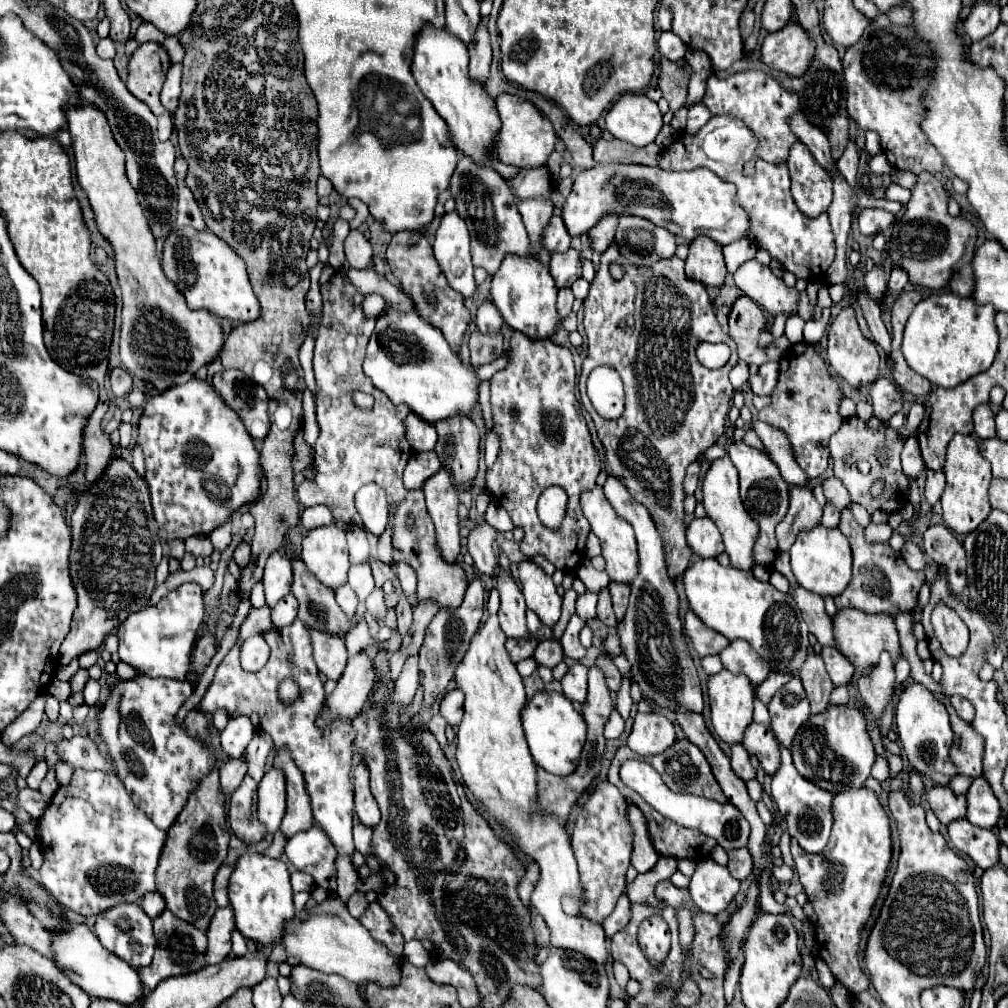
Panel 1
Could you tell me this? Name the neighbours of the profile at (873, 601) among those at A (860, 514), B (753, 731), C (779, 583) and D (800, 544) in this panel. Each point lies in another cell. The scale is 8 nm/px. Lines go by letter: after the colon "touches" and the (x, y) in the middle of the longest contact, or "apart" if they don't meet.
A: touches (854, 518)
B: apart
C: apart
D: touches (851, 560)

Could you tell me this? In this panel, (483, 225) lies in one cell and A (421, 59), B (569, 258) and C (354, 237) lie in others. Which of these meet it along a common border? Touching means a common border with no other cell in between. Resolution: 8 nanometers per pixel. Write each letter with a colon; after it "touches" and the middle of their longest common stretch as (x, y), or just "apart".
A: touches (473, 159)
B: apart
C: apart

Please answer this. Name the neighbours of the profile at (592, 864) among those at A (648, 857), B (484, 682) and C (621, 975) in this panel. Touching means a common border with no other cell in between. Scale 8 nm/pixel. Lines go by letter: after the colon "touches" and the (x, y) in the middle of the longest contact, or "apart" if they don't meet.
A: touches (632, 834)
B: touches (576, 864)
C: apart

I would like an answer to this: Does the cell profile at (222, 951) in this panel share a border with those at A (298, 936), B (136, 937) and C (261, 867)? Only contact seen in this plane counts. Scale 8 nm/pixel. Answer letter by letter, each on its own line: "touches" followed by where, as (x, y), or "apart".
A: apart
B: apart
C: touches (233, 915)

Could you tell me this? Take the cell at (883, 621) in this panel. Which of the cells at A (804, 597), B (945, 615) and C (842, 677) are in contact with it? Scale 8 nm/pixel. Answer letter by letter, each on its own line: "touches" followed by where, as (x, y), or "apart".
A: touches (833, 633)
B: apart
C: touches (845, 657)

